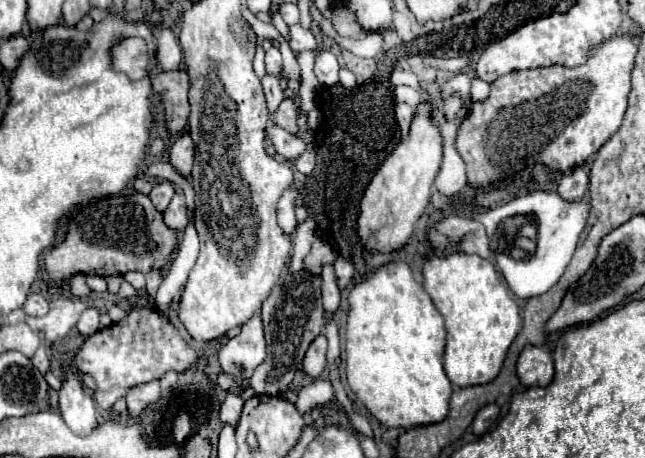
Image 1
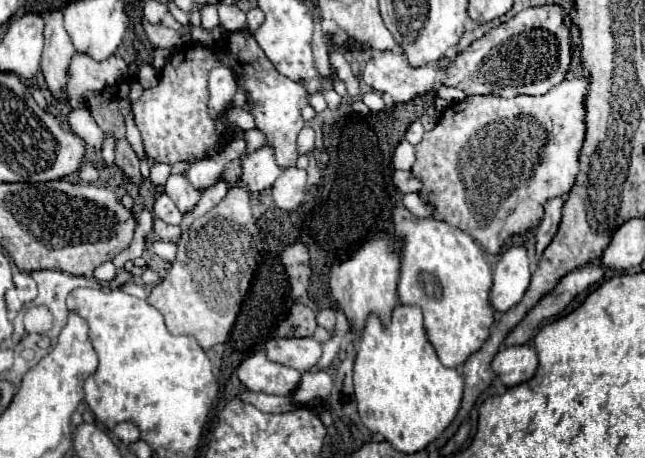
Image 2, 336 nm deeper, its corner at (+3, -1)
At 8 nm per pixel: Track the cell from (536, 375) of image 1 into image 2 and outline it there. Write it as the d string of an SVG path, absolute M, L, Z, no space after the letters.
M528 344L502 348L492 360L492 370L504 382L504 386L516 386L520 382L530 380L536 368L538 356L536 350Z

